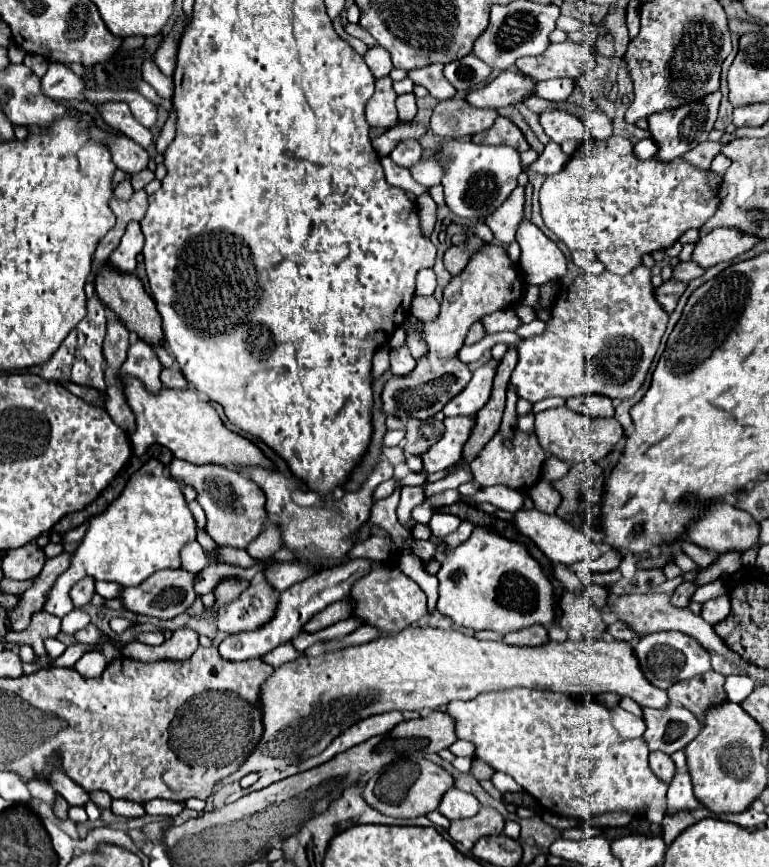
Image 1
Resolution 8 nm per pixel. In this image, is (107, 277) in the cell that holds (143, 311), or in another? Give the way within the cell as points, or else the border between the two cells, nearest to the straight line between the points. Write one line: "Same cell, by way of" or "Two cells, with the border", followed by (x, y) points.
Same cell, by way of (140, 305), (118, 282)

